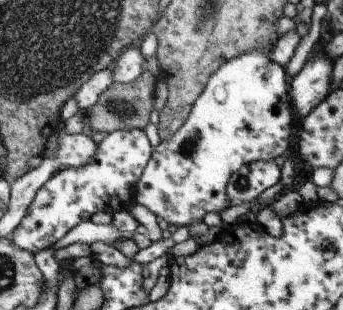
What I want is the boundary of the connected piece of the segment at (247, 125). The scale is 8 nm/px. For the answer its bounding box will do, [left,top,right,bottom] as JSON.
[133,50,293,229]

